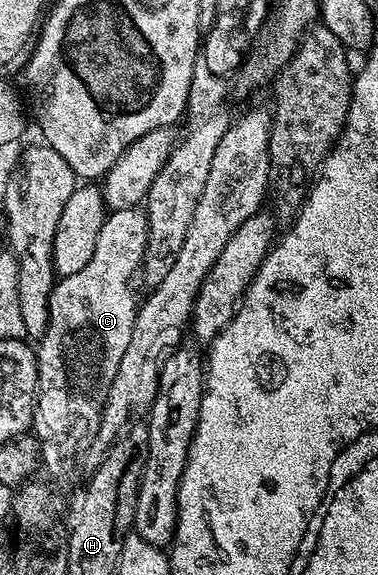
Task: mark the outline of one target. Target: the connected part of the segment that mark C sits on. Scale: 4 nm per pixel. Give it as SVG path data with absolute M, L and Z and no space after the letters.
M138 206L131 209L117 209L112 211L101 226L101 234L97 234L97 246L93 246L93 258L89 258L89 262L81 270L77 270L77 274L69 274L55 281L55 288L49 298L49 326L45 330L45 334L38 337L37 340L35 361L37 362L37 370L39 371L39 395L37 397L37 407L33 421L33 435L39 441L41 464L45 472L47 468L47 472L51 476L69 475L75 468L75 459L86 450L87 444L89 448L89 445L94 441L95 435L97 434L103 407L109 394L109 386L113 384L113 374L117 374L117 366L121 366L121 357L125 354L125 346L129 346L129 334L133 334L137 299L135 300L135 292L131 289L131 279L134 276L136 279L137 273L142 269L148 234L147 213L142 207Z

